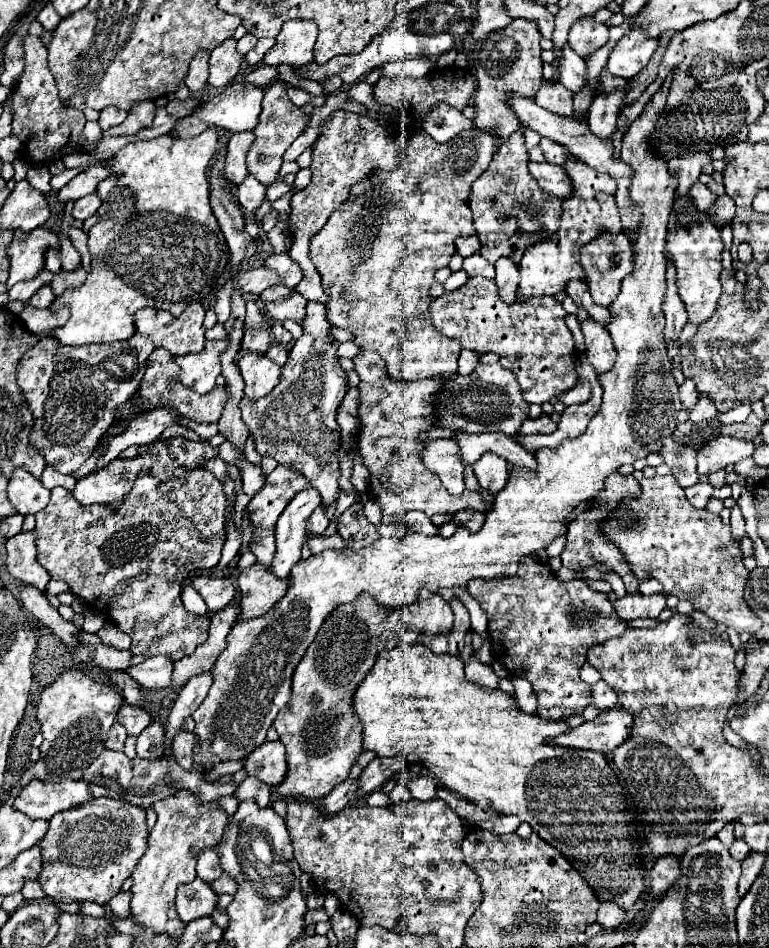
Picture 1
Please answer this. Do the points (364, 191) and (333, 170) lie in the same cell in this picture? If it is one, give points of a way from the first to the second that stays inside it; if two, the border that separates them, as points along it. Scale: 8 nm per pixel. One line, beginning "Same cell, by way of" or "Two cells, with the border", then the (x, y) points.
Two cells, with the border (322, 229), (327, 223), (329, 216), (350, 196), (349, 190), (357, 182), (360, 182), (374, 171), (391, 171), (398, 168), (402, 152)

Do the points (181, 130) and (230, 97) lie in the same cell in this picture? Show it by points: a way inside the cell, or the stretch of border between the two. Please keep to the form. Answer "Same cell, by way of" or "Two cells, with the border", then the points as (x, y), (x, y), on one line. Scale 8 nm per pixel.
Same cell, by way of (204, 114)

